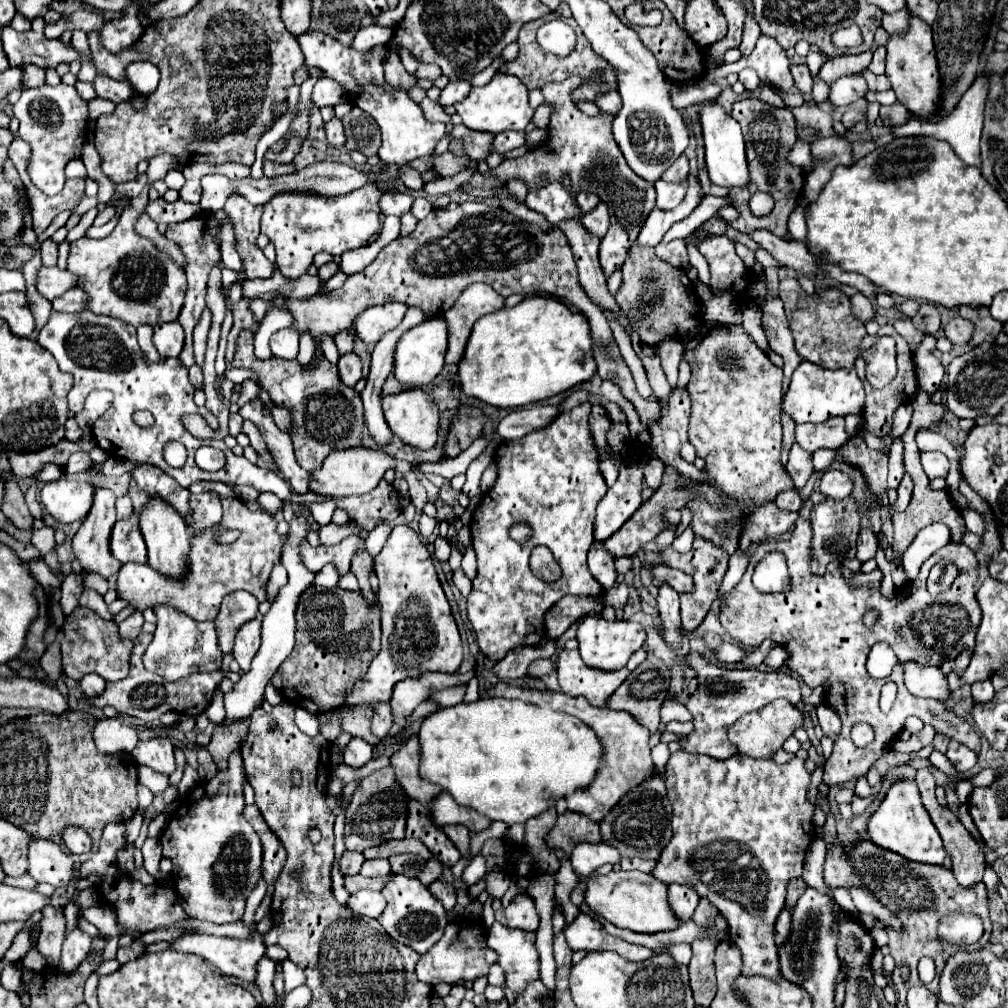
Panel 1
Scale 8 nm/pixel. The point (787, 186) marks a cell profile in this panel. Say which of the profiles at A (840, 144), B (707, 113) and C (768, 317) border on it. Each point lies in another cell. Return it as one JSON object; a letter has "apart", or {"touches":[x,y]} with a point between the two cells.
{"A":{"touches":[803,186]},"B":{"touches":[745,153]},"C":"apart"}

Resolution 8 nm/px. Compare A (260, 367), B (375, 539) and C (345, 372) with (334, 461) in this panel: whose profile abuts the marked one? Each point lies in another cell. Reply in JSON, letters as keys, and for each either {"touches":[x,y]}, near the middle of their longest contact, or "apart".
{"A":{"touches":[334,451]},"B":"apart","C":"apart"}

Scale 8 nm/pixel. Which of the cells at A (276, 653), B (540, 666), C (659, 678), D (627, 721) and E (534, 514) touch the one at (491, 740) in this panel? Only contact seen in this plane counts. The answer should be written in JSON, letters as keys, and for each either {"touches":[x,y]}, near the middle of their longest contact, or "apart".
{"A":"apart","B":"apart","C":"apart","D":{"touches":[587,725]},"E":"apart"}

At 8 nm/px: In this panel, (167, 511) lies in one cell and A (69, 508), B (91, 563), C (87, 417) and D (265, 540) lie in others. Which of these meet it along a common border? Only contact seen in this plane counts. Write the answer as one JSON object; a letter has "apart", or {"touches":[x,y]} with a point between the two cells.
{"A":"apart","B":"apart","C":"apart","D":{"touches":[168,575]}}

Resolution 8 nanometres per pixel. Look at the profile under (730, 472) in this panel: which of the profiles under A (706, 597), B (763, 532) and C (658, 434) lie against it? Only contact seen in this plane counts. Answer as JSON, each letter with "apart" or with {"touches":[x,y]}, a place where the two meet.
{"A":{"touches":[713,543]},"B":{"touches":[742,528]},"C":{"touches":[690,412]}}

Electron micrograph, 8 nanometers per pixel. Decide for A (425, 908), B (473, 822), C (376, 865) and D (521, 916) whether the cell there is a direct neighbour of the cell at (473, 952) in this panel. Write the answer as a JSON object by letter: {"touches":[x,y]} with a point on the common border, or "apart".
{"A":{"touches":[436,941]},"B":"apart","C":"apart","D":"apart"}

